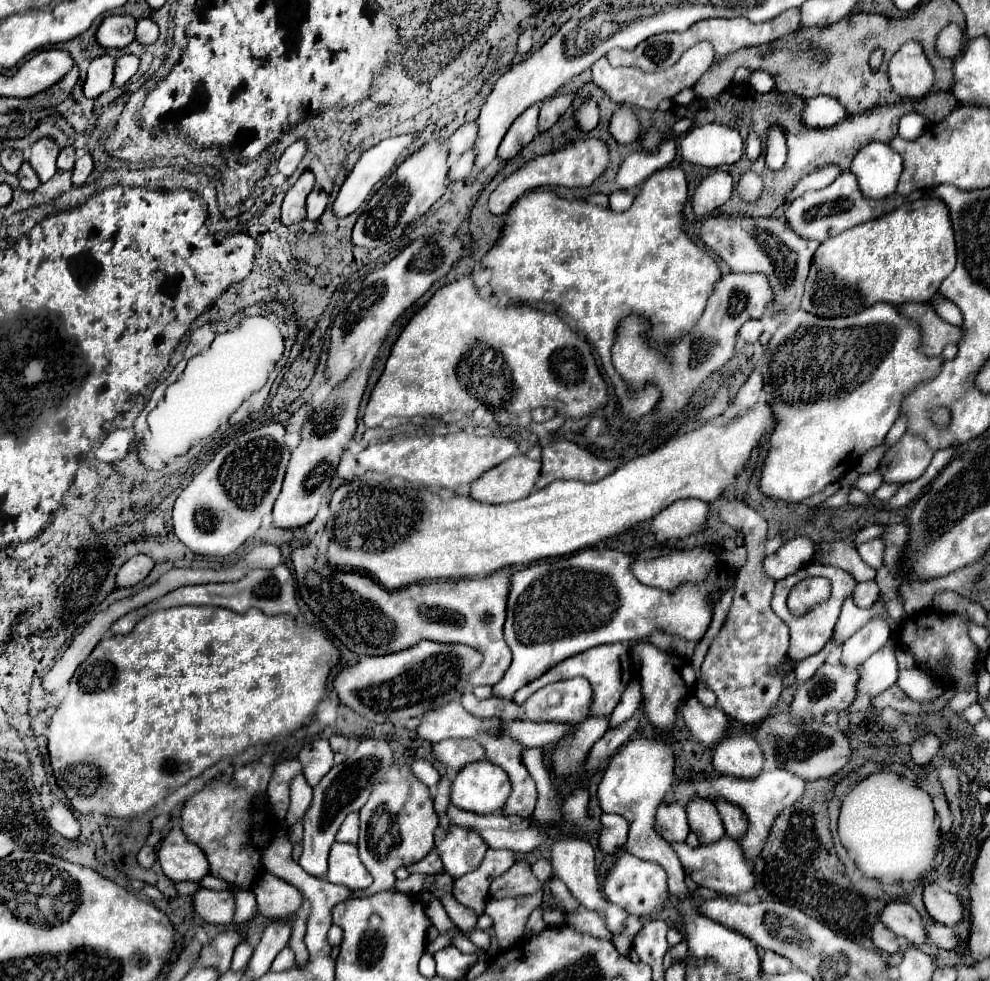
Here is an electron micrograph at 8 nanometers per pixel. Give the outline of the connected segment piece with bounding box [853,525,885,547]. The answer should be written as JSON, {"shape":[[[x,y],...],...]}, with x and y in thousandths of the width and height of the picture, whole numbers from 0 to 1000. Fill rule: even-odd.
{"shape":[[[880,535],[868,540],[862,551],[864,558],[883,548],[890,547],[893,543],[893,538],[893,535]]]}

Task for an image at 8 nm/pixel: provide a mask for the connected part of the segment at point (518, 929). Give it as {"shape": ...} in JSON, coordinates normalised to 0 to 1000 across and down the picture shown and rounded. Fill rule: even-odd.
{"shape":[[[547,907],[529,915],[493,917],[489,932],[493,932],[499,938],[497,948],[501,950],[507,968],[513,968],[527,958],[531,938],[545,922],[547,922]]]}

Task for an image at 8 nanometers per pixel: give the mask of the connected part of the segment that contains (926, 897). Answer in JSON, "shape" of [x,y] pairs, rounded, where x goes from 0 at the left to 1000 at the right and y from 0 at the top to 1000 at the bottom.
{"shape":[[[935,901],[933,909],[931,909],[931,917],[933,917],[937,932],[945,940],[964,944],[972,938],[972,922],[968,919],[968,915],[964,911],[952,907],[949,903]]]}

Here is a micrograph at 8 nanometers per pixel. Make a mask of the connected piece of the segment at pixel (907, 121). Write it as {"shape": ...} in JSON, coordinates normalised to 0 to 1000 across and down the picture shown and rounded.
{"shape":[[[917,116],[909,122],[907,139],[913,143],[923,143],[933,135],[935,128],[937,128],[937,122],[933,122],[929,116]]]}

